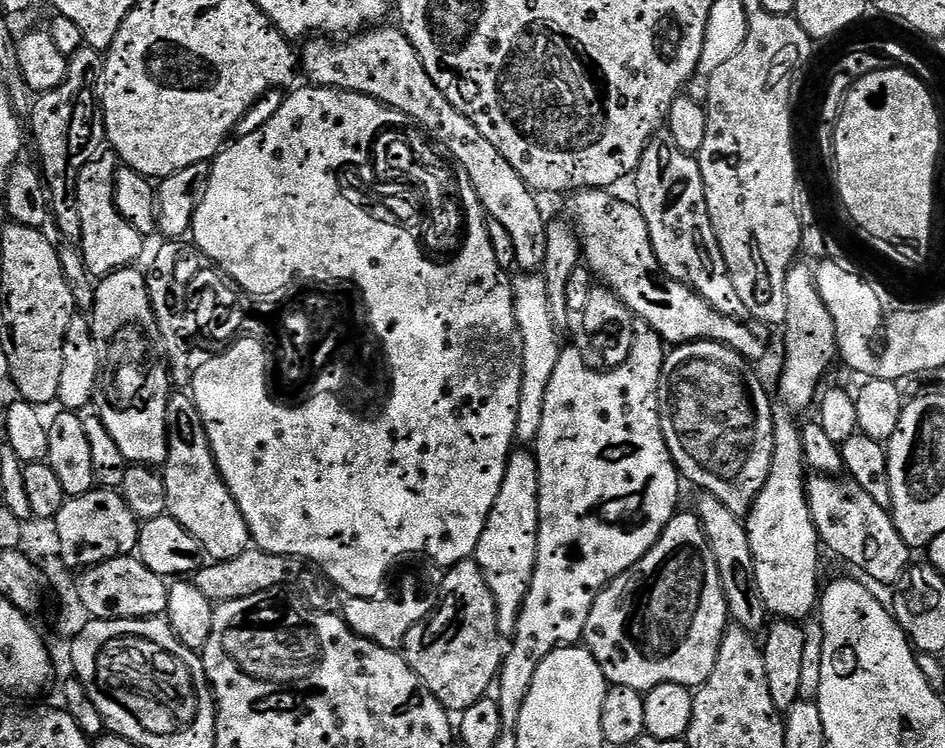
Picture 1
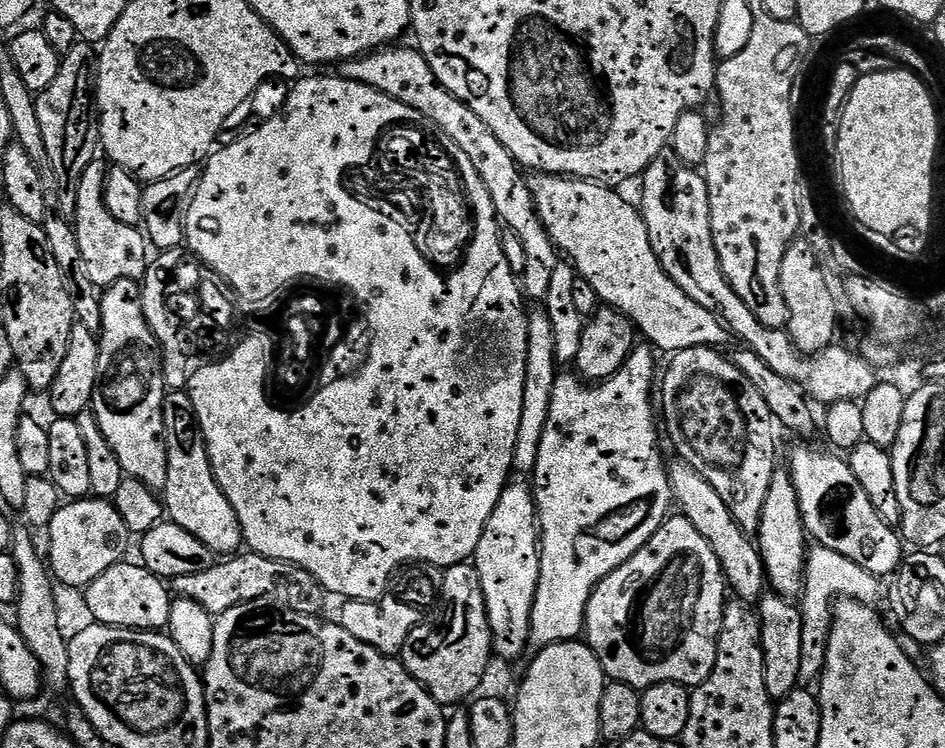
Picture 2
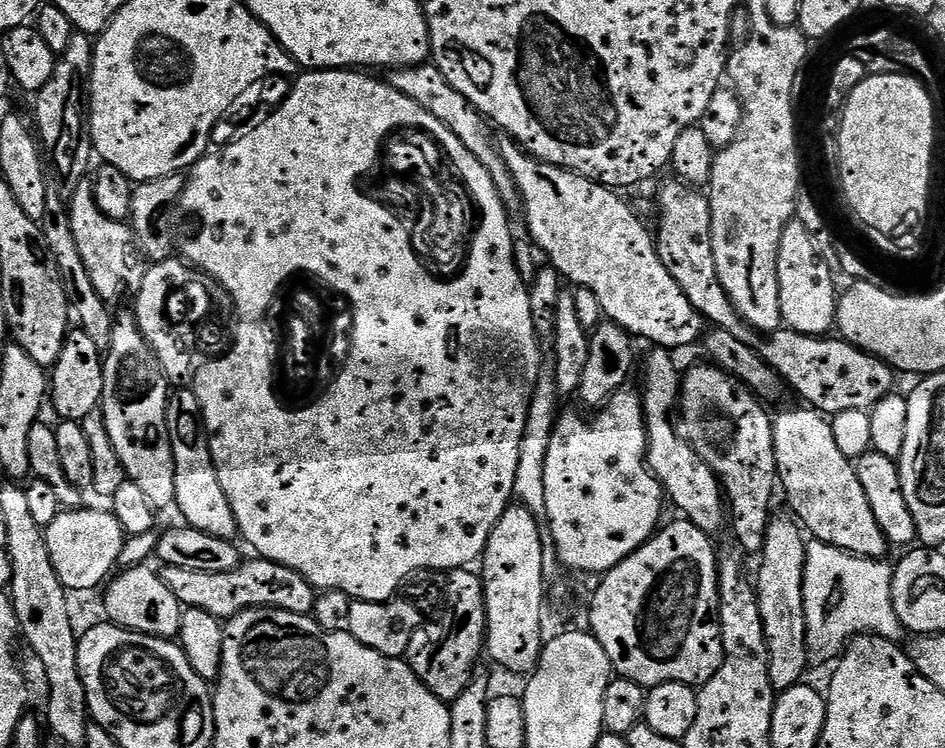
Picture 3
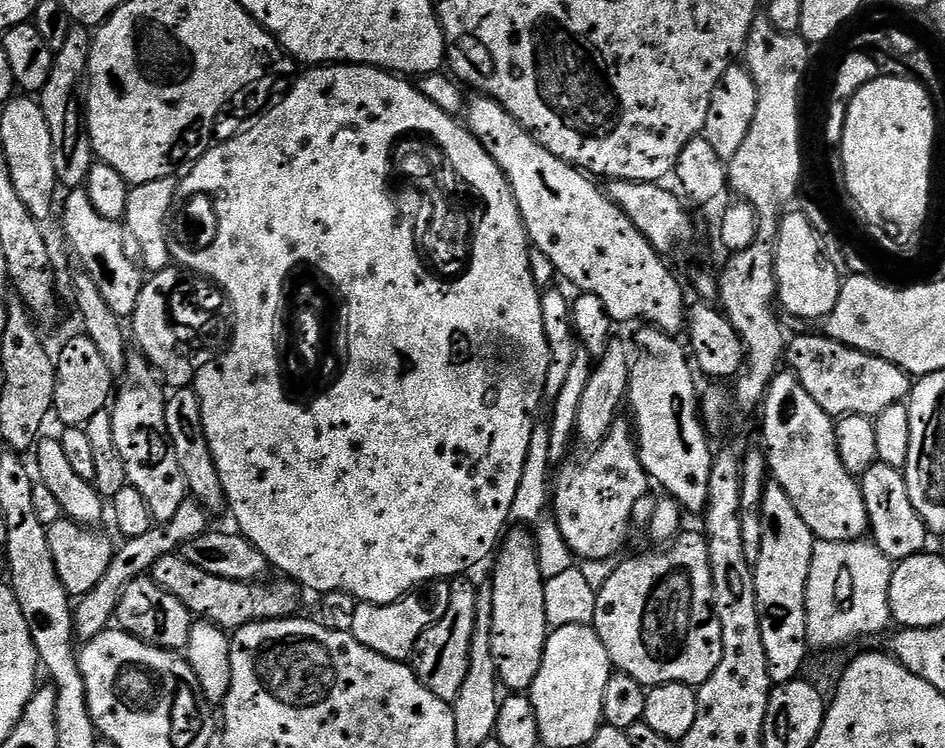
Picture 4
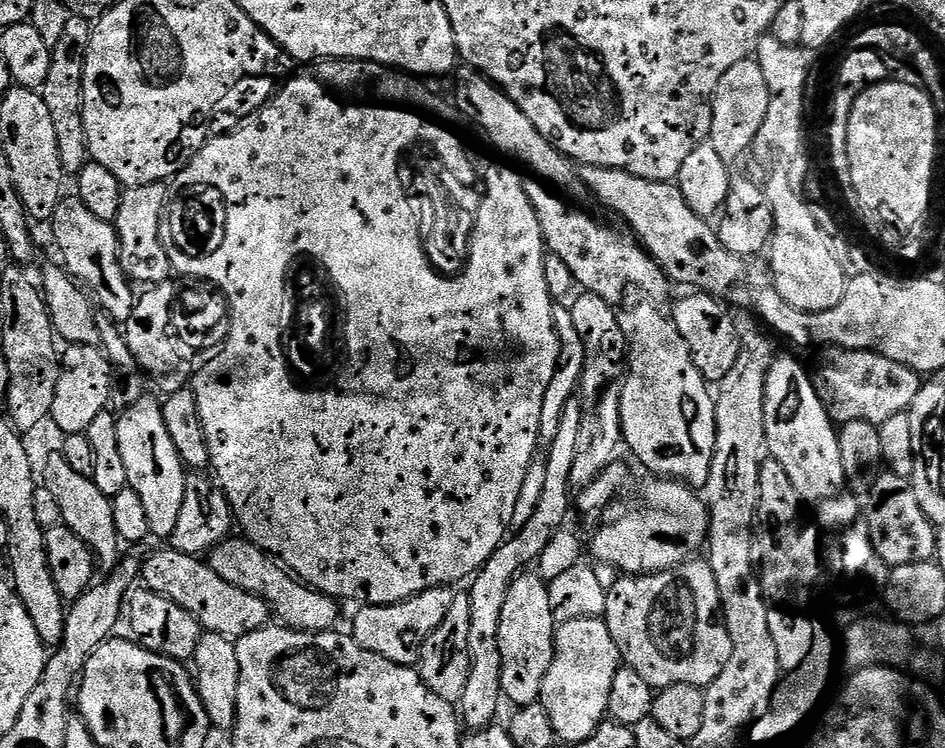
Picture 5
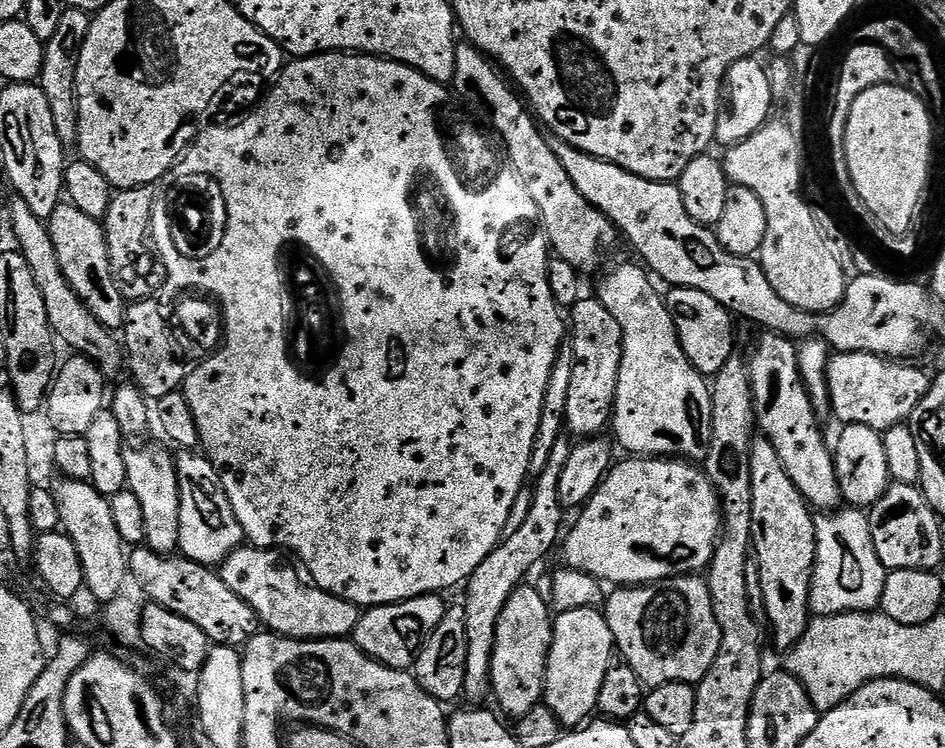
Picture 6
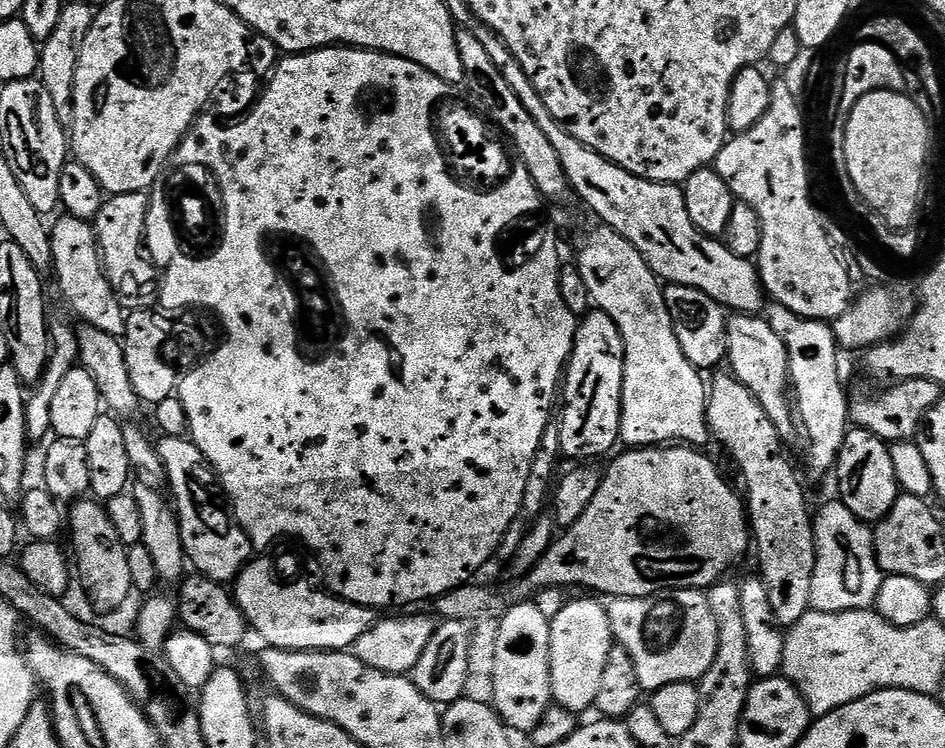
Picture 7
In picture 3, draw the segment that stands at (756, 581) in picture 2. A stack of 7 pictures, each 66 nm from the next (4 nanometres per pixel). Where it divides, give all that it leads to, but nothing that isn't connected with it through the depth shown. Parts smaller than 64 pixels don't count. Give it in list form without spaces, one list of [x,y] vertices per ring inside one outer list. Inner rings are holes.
[[[652,350],[648,356],[648,365],[644,368],[644,419],[648,425],[648,455],[646,463],[653,476],[660,481],[667,499],[698,530],[716,534],[726,524],[726,497],[720,487],[720,481],[706,466],[691,444],[682,435],[674,417],[680,403],[681,369],[676,369],[672,361],[673,353],[668,350]],[[672,416],[673,420],[672,421]],[[676,423],[676,424],[675,424]],[[677,428],[677,429],[676,429]]]

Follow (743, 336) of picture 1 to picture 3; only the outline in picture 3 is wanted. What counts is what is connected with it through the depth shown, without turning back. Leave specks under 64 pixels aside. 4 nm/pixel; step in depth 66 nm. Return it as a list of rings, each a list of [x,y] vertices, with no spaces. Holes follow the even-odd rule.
[[[504,138],[504,141],[499,141],[498,151],[501,156],[503,156],[504,161],[508,163],[508,168],[512,172],[512,176],[516,180],[519,187],[520,194],[522,197],[522,216],[528,219],[528,224],[526,224],[527,231],[532,234],[532,241],[536,243],[537,248],[540,249],[541,253],[545,257],[548,256],[550,259],[551,267],[555,268],[557,272],[560,273],[561,277],[565,281],[568,280],[569,285],[579,286],[581,288],[589,288],[592,293],[598,298],[598,302],[602,306],[604,311],[604,316],[607,317],[609,321],[618,326],[622,326],[629,332],[633,337],[639,338],[639,336],[645,336],[646,339],[652,343],[660,350],[677,350],[676,348],[688,348],[696,339],[703,337],[706,332],[706,321],[703,316],[701,316],[698,310],[694,310],[694,306],[686,298],[686,294],[682,294],[682,290],[678,286],[678,282],[674,282],[674,278],[670,278],[670,274],[666,270],[666,266],[662,266],[660,261],[660,255],[656,252],[656,241],[654,239],[653,233],[648,232],[646,225],[640,221],[640,216],[623,200],[621,193],[619,191],[608,188],[605,184],[598,184],[593,181],[586,179],[584,176],[578,176],[575,172],[569,172],[567,168],[559,168],[553,164],[547,164],[541,160],[535,160],[533,156],[529,156],[515,140],[511,138]]]

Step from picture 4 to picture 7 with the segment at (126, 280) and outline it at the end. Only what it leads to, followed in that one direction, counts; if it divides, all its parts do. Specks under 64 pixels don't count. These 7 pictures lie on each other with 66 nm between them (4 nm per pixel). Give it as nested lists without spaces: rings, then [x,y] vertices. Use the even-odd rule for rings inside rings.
[[[67,214],[61,215],[61,220],[51,225],[52,234],[52,268],[56,276],[60,279],[60,292],[64,295],[64,300],[77,312],[83,323],[93,324],[98,330],[106,334],[120,338],[124,335],[124,325],[126,319],[126,308],[116,291],[113,290],[108,275],[104,273],[104,262],[102,259],[102,249],[96,238],[95,227],[89,221],[80,220],[76,216]]]

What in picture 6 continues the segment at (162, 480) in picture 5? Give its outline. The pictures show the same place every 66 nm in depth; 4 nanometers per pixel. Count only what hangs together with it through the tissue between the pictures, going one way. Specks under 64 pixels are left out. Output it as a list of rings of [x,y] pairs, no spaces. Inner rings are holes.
[[[152,444],[149,448],[129,451],[126,455],[128,488],[138,494],[142,514],[146,517],[146,544],[154,552],[172,554],[180,543],[180,478],[176,475],[173,453]]]

